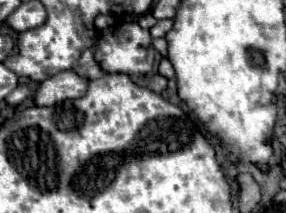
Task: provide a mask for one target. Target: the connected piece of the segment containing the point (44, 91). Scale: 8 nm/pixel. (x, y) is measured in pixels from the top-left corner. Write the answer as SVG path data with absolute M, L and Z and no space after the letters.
M60 71L58 75L52 75L38 85L34 93L34 103L38 107L50 107L58 101L76 99L84 95L86 87L88 87L88 81L80 79L80 75L76 75L74 71Z

